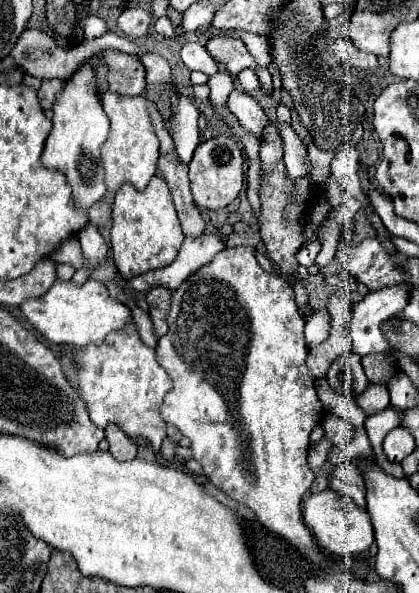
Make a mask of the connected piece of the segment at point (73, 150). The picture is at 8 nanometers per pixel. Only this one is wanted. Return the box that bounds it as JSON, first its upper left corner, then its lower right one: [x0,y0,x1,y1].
[42,58,108,212]

